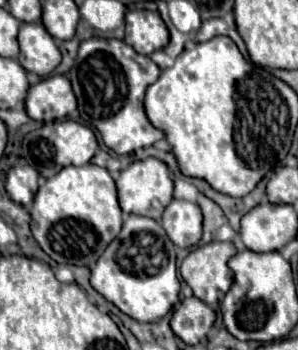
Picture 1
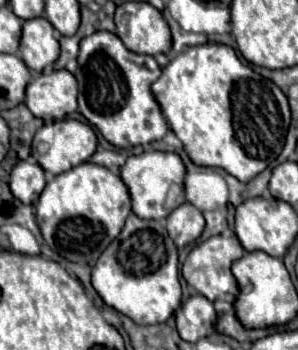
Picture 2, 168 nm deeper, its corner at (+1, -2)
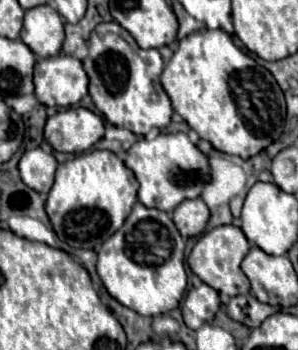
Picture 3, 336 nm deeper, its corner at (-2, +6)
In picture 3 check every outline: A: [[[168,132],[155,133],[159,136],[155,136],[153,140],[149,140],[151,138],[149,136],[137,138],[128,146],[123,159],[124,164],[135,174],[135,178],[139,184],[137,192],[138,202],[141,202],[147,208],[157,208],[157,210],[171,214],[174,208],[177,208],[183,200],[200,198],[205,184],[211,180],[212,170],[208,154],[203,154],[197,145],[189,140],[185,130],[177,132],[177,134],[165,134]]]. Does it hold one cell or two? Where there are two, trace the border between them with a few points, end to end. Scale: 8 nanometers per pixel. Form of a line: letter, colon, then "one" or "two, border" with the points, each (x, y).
A: one

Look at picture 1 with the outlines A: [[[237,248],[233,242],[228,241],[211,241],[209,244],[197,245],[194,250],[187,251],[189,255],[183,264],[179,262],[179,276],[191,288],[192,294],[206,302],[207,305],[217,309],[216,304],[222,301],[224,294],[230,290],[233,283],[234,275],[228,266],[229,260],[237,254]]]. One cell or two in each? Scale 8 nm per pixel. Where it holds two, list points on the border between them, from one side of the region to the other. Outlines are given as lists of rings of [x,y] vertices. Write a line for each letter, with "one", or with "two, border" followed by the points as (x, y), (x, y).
A: one

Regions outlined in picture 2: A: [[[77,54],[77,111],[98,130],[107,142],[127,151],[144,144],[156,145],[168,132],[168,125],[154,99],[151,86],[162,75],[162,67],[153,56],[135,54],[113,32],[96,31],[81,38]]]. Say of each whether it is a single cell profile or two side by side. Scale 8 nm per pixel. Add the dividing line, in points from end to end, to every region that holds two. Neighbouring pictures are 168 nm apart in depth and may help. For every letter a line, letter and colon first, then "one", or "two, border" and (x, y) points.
A: one

